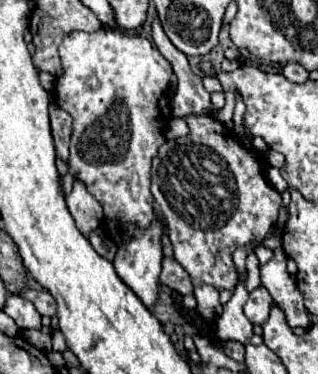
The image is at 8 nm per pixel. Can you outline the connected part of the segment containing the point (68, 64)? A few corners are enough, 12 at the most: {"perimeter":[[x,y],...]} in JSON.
{"perimeter":[[104,27],[60,43],[68,169],[120,227],[154,219],[172,65]]}

